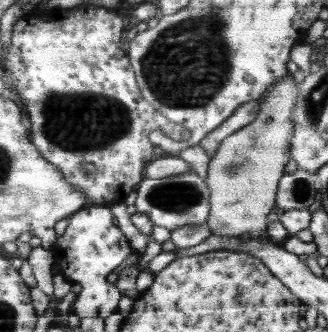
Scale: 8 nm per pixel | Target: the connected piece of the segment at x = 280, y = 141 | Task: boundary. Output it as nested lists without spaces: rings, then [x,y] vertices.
[[[291,74],[279,78],[259,98],[260,108],[253,122],[228,136],[210,159],[206,183],[210,191],[207,225],[211,234],[249,234],[252,240],[264,244],[272,242],[266,232],[267,218],[275,208],[279,180],[291,158],[291,139],[295,133],[292,120],[296,98],[299,97],[298,87]]]

